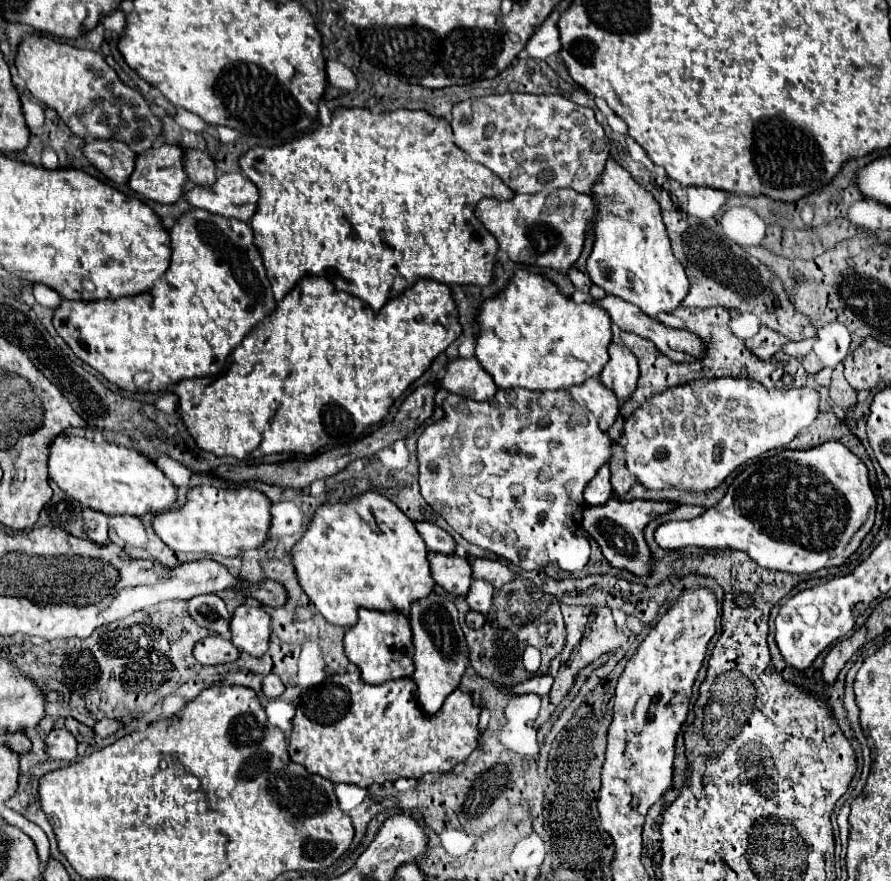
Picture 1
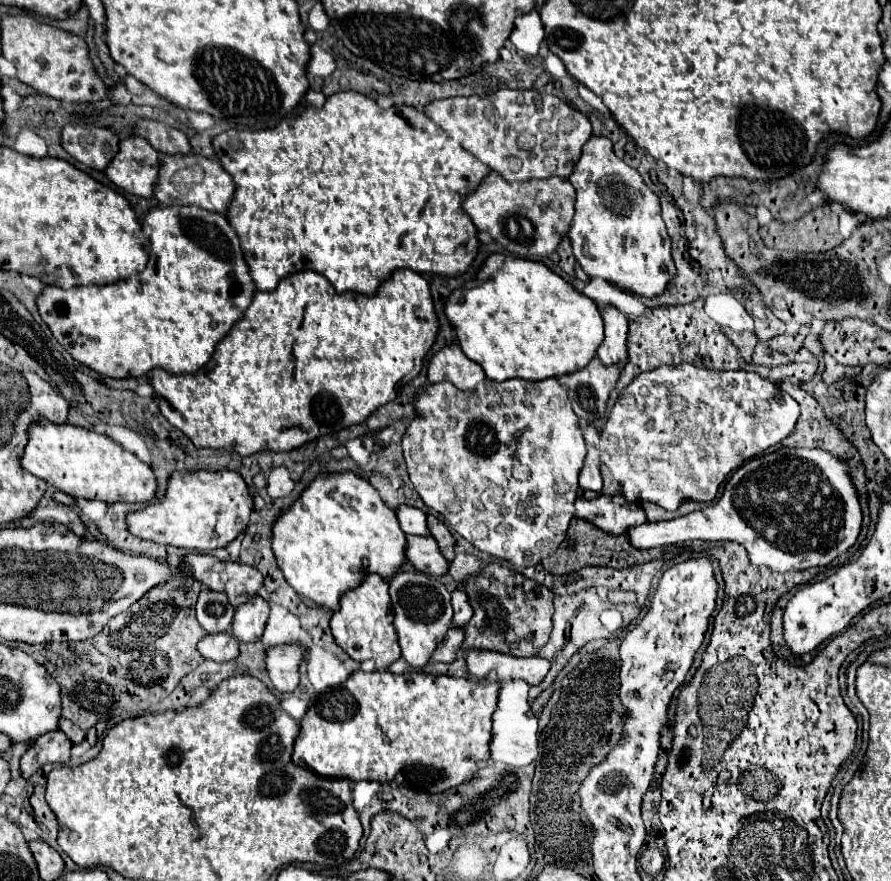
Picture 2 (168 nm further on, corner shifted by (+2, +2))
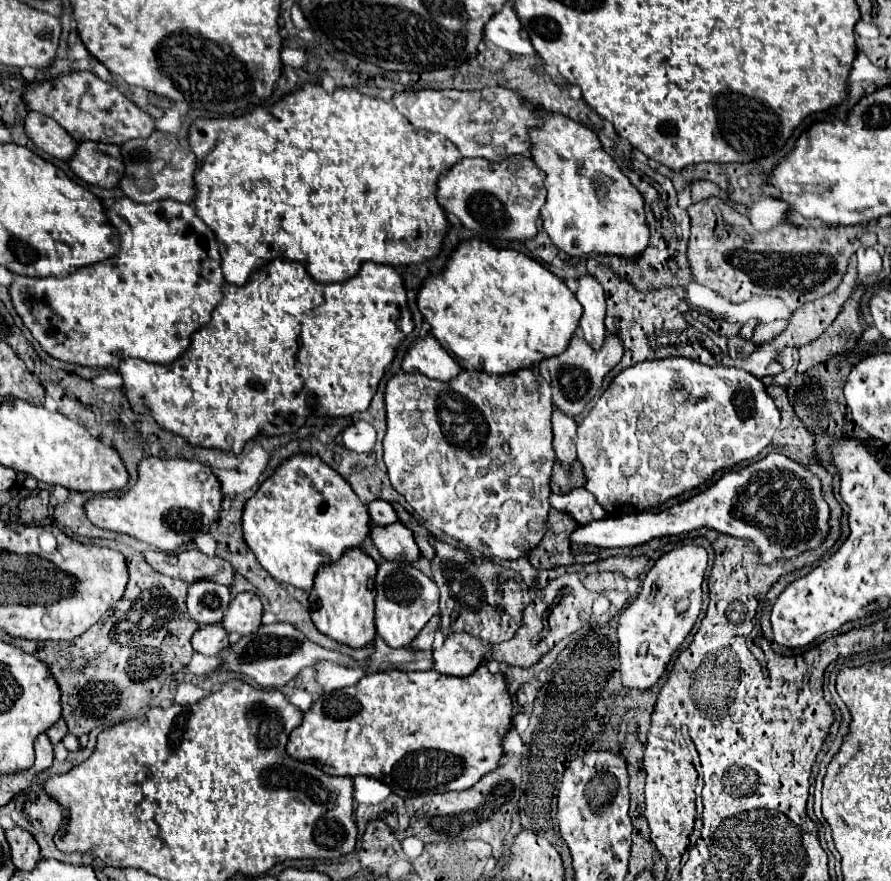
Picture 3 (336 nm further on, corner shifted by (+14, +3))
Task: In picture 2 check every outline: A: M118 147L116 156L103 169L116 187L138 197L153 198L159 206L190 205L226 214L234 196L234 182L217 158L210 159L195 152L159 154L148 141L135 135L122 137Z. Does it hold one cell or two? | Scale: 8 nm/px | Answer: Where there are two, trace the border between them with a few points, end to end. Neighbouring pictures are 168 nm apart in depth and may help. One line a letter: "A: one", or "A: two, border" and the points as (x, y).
A: two, border (159, 154), (160, 163), (157, 179), (153, 185), (153, 197)

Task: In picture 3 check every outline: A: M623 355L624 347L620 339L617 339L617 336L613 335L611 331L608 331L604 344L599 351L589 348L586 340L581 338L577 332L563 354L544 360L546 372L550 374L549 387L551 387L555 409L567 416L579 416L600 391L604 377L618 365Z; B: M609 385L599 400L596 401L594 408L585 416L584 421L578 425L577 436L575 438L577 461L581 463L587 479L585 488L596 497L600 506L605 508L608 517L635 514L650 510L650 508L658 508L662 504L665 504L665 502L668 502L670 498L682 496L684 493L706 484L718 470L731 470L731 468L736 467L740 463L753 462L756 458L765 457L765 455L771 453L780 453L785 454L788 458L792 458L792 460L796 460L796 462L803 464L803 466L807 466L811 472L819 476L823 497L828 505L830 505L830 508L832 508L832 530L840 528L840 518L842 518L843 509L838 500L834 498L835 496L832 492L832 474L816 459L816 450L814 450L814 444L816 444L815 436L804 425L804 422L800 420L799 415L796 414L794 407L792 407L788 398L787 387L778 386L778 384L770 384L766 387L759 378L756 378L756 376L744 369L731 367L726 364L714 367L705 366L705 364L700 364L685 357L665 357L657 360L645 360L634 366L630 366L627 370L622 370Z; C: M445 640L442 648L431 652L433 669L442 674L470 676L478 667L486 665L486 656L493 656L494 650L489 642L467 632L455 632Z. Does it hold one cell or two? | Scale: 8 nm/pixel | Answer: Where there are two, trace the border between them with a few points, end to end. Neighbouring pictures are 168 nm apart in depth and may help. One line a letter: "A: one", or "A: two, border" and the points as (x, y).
A: one
B: two, border (767, 387), (767, 393), (779, 409), (780, 422), (760, 456)
C: one

